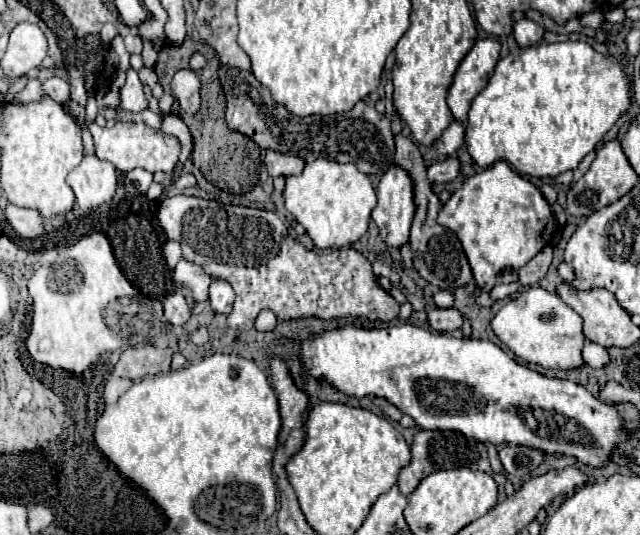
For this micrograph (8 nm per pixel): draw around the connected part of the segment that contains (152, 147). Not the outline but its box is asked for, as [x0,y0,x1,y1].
[88,122,180,174]

